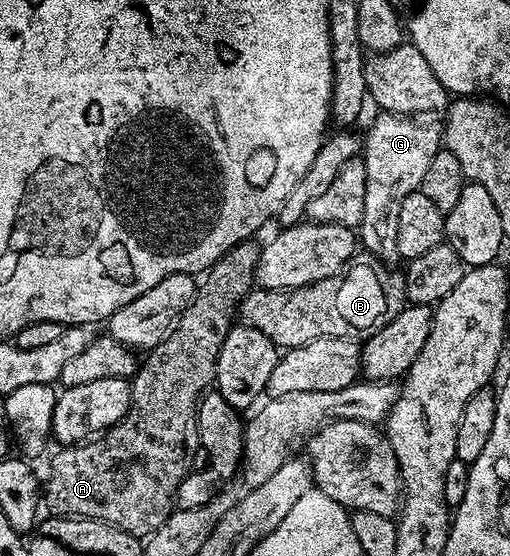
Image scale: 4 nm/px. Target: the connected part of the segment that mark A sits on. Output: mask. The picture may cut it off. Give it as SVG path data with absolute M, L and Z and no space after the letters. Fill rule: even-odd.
M253 239L244 240L234 248L230 248L211 268L207 268L201 279L197 281L193 300L191 300L188 307L178 315L173 328L170 329L170 333L168 333L155 348L149 349L149 351L145 353L146 360L144 356L144 359L139 363L138 370L134 373L130 386L130 405L121 422L112 425L111 428L106 429L105 433L99 435L97 438L91 438L80 444L62 446L57 449L59 452L50 460L50 477L44 480L44 487L40 492L40 504L47 517L99 520L105 524L110 524L114 528L119 528L120 531L126 532L135 538L149 538L157 528L164 526L164 522L170 517L170 513L175 507L180 482L191 471L192 457L200 448L198 443L198 402L202 398L202 393L207 391L207 389L215 383L214 375L216 374L217 358L220 354L221 344L224 342L225 336L235 323L236 313L239 311L242 300L252 291L256 284L258 259L260 258L262 250L257 243L255 245L254 243L255 241Z

